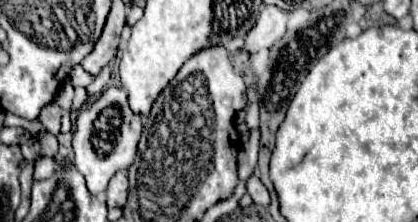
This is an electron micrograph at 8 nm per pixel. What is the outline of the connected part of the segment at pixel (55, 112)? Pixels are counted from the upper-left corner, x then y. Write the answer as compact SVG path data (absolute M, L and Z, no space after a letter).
M49 103L43 111L41 111L41 117L39 121L43 123L43 127L47 131L59 131L61 129L61 107L57 103Z

